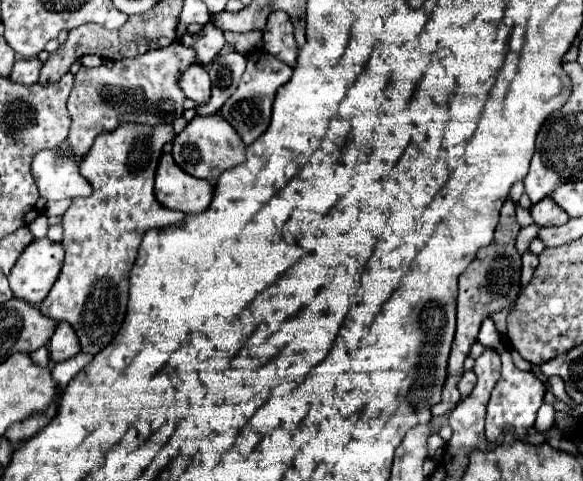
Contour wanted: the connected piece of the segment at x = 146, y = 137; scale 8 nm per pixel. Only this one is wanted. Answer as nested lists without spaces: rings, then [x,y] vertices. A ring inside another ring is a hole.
[[[120,125],[120,129],[114,129],[112,133],[100,133],[92,149],[88,151],[88,157],[84,157],[80,165],[82,177],[88,179],[94,191],[86,199],[82,197],[74,199],[70,209],[64,213],[62,245],[66,251],[66,259],[56,283],[52,285],[52,291],[40,303],[40,311],[46,317],[68,321],[74,327],[84,353],[96,355],[118,333],[126,315],[130,269],[136,261],[144,233],[154,227],[174,225],[184,217],[184,213],[166,209],[154,197],[154,173],[162,155],[162,147],[172,139],[174,139],[172,125],[156,125],[156,129],[152,129],[152,125]]]

